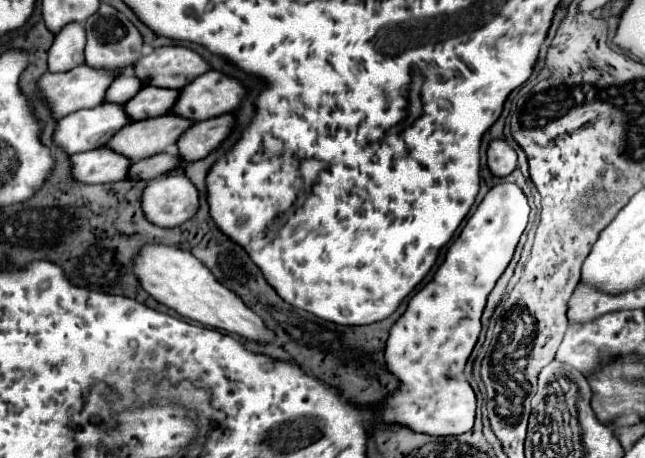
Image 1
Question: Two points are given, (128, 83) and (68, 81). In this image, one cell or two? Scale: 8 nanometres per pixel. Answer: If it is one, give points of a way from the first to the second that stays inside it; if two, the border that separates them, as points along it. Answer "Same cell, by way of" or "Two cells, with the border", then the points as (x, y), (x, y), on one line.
Two cells, with the border (105, 102), (108, 89), (111, 87), (111, 84), (113, 84), (113, 82), (117, 78), (120, 78), (122, 76), (122, 72)

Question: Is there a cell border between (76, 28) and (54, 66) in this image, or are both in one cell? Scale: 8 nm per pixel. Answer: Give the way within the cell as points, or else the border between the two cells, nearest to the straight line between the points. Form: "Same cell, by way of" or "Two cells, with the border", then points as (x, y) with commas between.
Same cell, by way of (59, 63)

